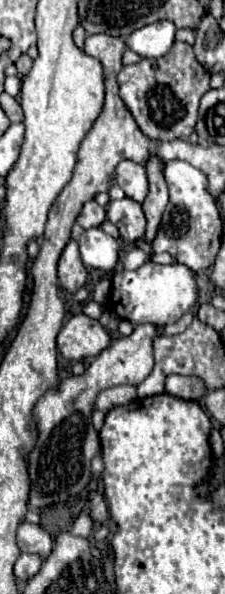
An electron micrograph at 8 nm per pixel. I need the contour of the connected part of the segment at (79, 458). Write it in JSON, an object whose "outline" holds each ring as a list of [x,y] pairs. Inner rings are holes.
{"outline":[[[138,324],[126,338],[118,338],[94,362],[82,376],[68,376],[54,392],[46,392],[34,408],[34,420],[38,428],[36,448],[28,456],[30,470],[30,500],[32,508],[44,508],[64,502],[70,496],[78,496],[90,482],[90,462],[100,448],[98,432],[92,426],[92,404],[100,390],[114,384],[140,384],[154,366],[154,338],[162,334],[156,324]]]}

